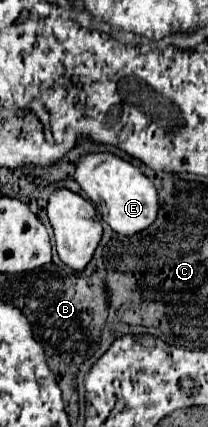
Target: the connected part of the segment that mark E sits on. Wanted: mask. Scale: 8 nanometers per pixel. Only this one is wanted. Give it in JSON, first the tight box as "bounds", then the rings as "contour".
{"bounds":[75,152,159,236],"contour":[[[101,152],[83,156],[75,170],[75,182],[95,204],[97,212],[111,226],[111,230],[121,236],[133,236],[141,230],[147,230],[157,220],[159,196],[153,182],[131,162],[125,162],[115,154]]]}

